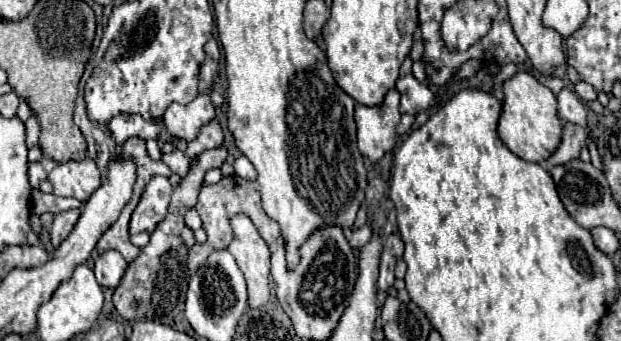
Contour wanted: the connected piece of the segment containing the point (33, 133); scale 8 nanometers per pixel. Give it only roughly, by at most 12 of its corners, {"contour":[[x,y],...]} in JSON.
{"contour":[[35,115],[25,123],[27,127],[27,147],[37,145],[39,123]]}

